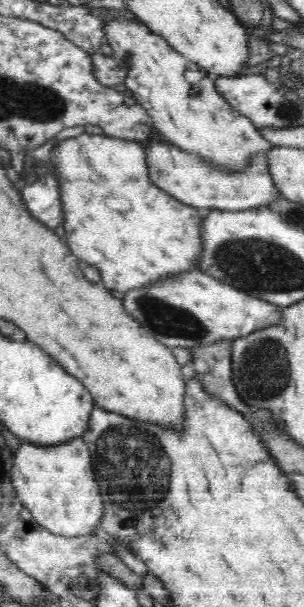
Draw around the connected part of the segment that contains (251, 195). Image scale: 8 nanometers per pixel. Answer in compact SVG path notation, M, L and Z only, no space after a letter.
M167 141L150 142L144 150L151 182L191 207L243 211L267 205L281 197L272 179L271 168L268 167L267 151L251 155L249 163L237 171L226 171L217 168L211 160L182 150Z

